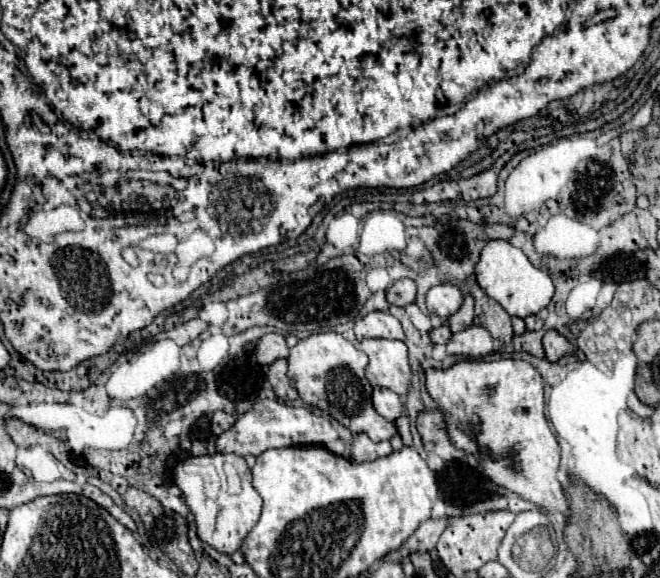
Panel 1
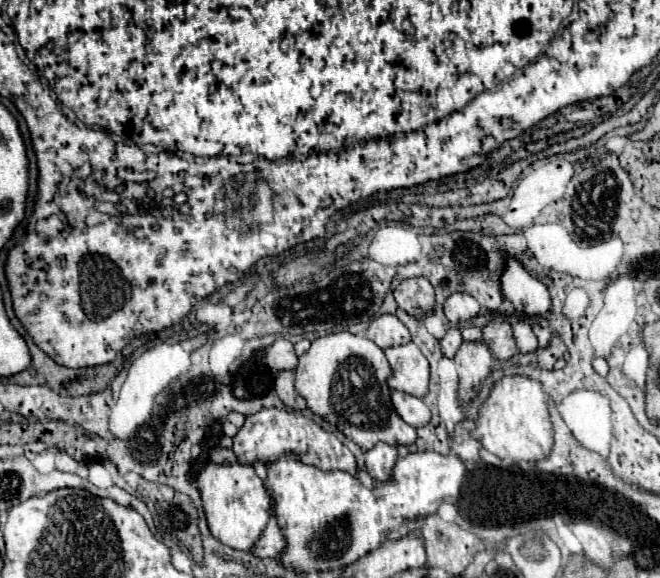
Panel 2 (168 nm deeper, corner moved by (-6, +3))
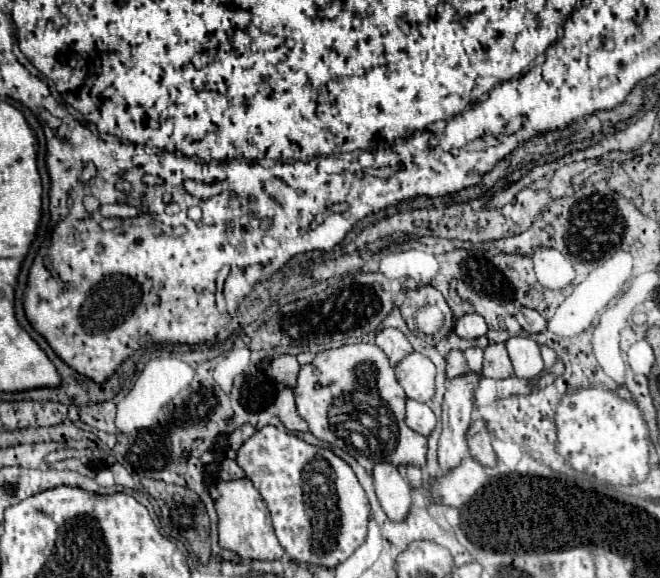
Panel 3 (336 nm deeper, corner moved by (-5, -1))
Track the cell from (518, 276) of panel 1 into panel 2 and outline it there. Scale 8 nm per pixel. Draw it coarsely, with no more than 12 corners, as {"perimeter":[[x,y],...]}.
{"perimeter":[[515,258],[501,276],[517,312],[543,316],[551,298]]}

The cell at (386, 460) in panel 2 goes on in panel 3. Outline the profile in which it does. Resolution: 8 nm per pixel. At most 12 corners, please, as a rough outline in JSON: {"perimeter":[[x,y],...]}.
{"perimeter":[[378,462],[376,496],[390,520],[404,520],[412,492],[398,468]]}

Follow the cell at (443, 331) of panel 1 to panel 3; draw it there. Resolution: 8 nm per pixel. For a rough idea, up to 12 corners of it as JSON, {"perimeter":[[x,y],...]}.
{"perimeter":[[462,350],[446,356],[446,376],[454,378],[468,368]]}

